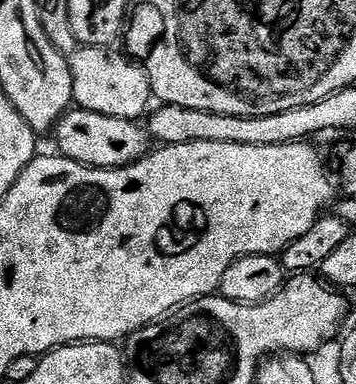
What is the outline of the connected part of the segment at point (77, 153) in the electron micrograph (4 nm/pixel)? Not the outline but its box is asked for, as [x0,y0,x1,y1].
[56,107,151,169]

